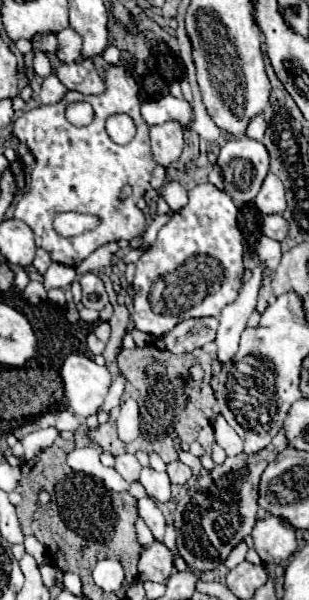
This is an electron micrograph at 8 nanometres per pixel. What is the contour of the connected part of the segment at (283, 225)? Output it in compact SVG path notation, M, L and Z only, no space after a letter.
M267 215L263 219L263 233L275 241L283 241L287 237L287 221L281 215Z

